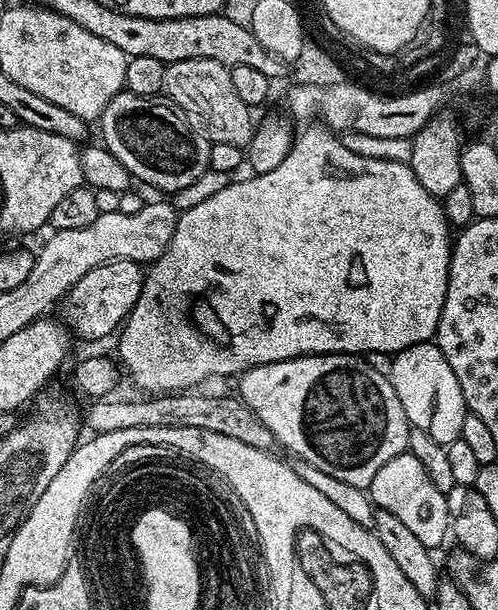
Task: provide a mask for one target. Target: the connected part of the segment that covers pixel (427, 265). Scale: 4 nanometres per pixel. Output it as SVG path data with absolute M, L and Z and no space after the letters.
M320 123L310 124L294 140L291 151L275 171L250 176L250 181L230 180L223 191L203 199L203 203L184 210L177 218L175 235L167 251L158 261L148 266L139 299L125 318L117 341L118 362L137 380L137 385L149 395L180 393L192 390L208 377L229 377L245 373L263 363L286 361L296 357L309 357L313 353L348 353L368 355L403 351L415 343L433 341L439 327L439 315L447 295L449 260L453 254L454 238L449 237L451 226L445 218L445 206L432 197L413 174L413 168L404 161L367 159L343 147L340 136Z

